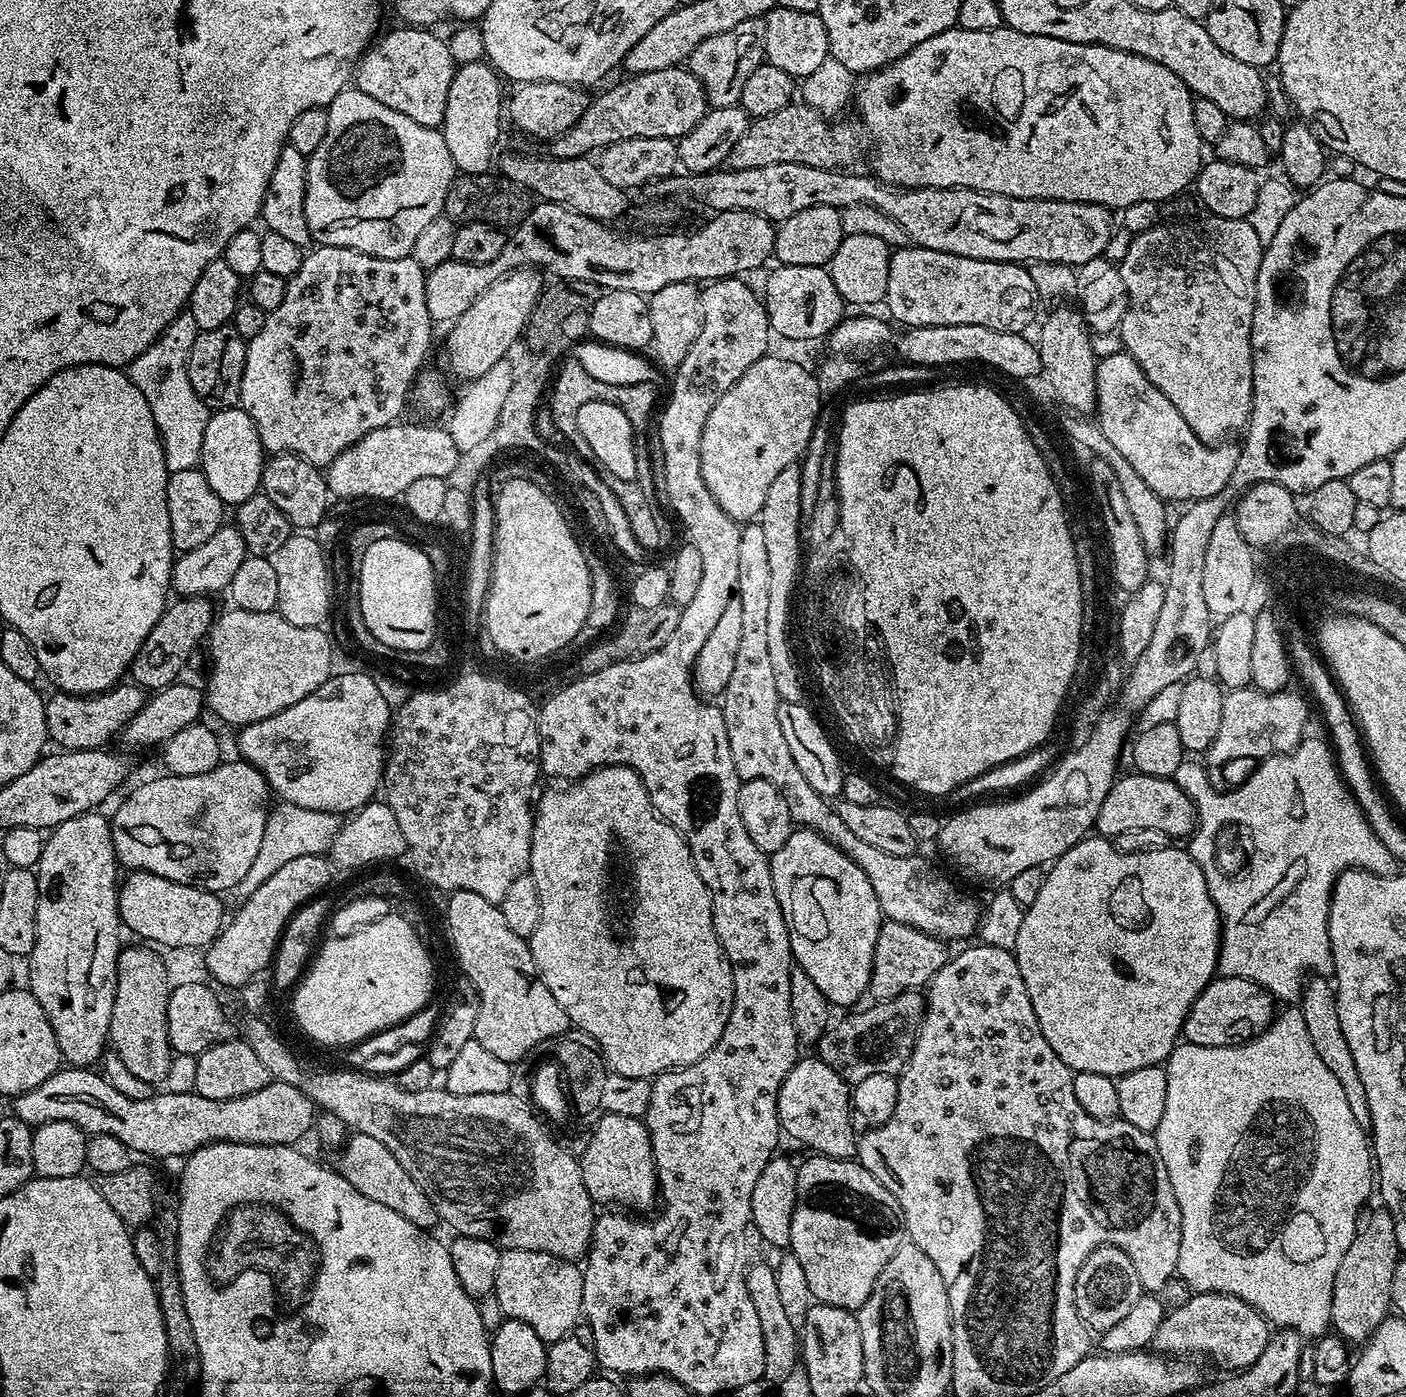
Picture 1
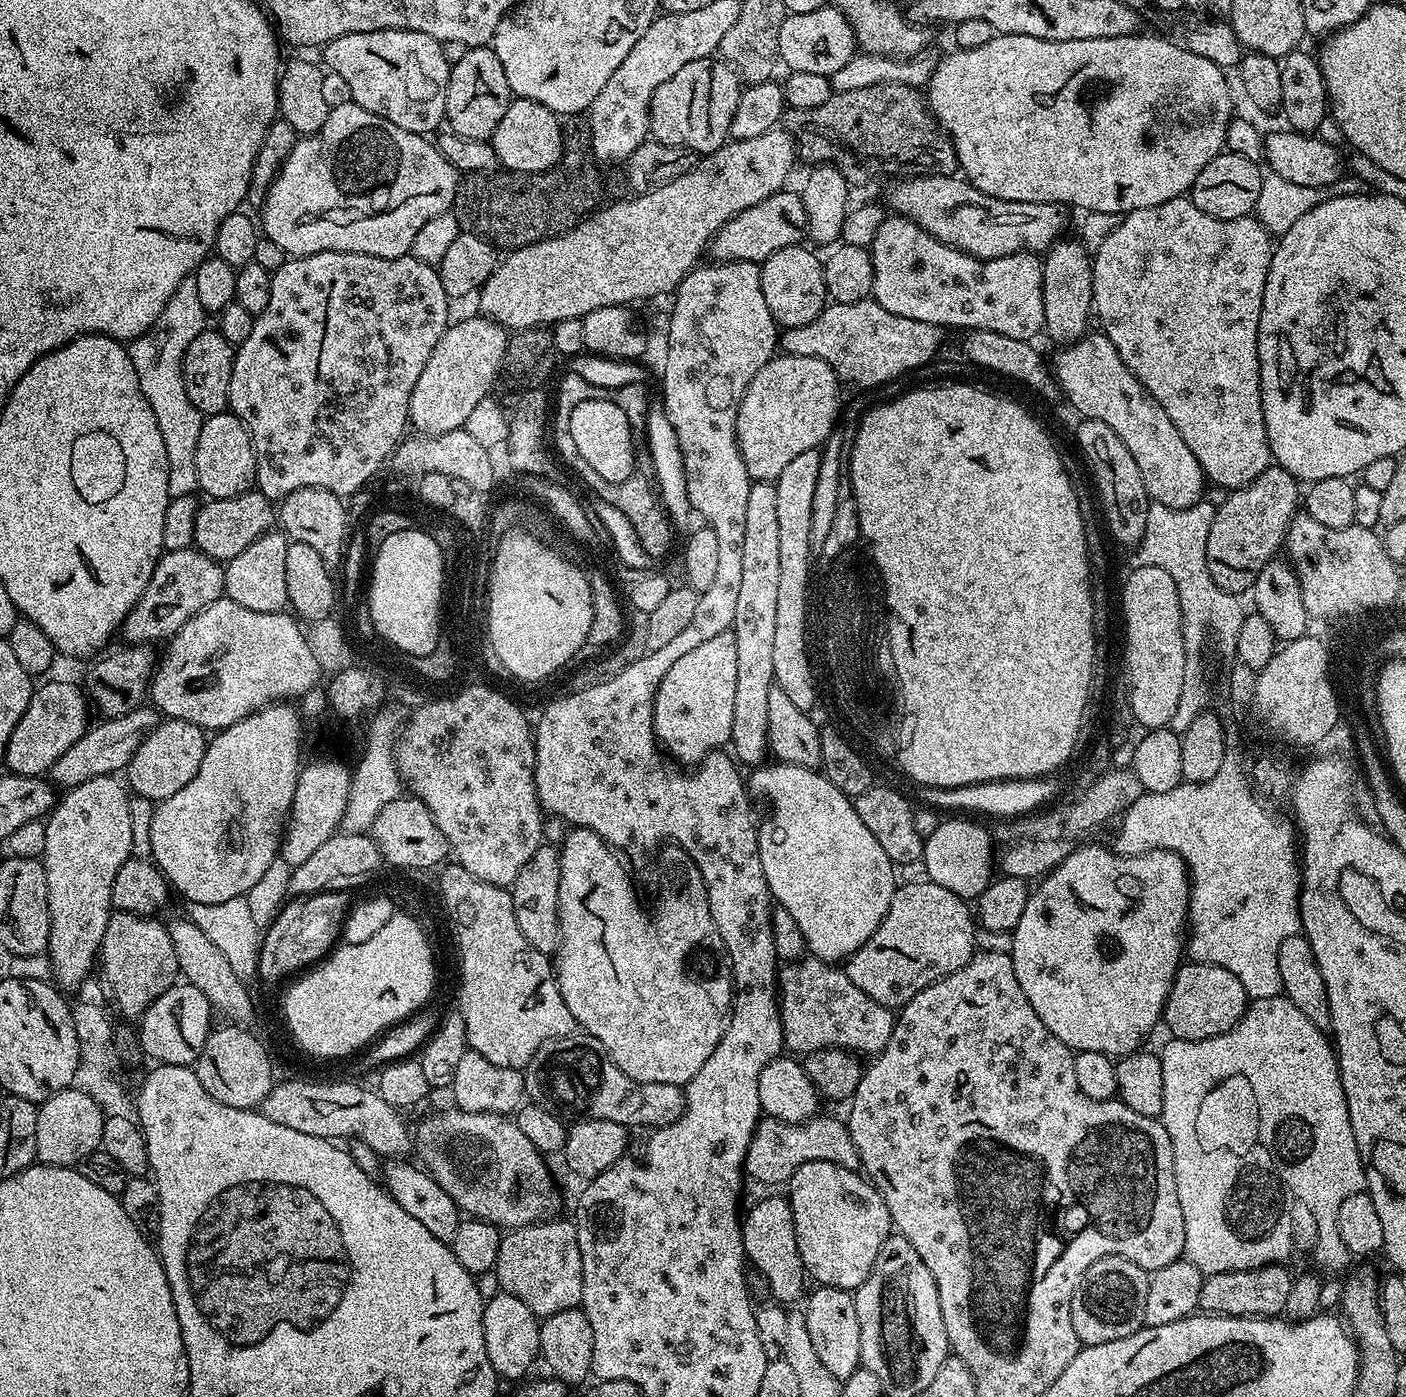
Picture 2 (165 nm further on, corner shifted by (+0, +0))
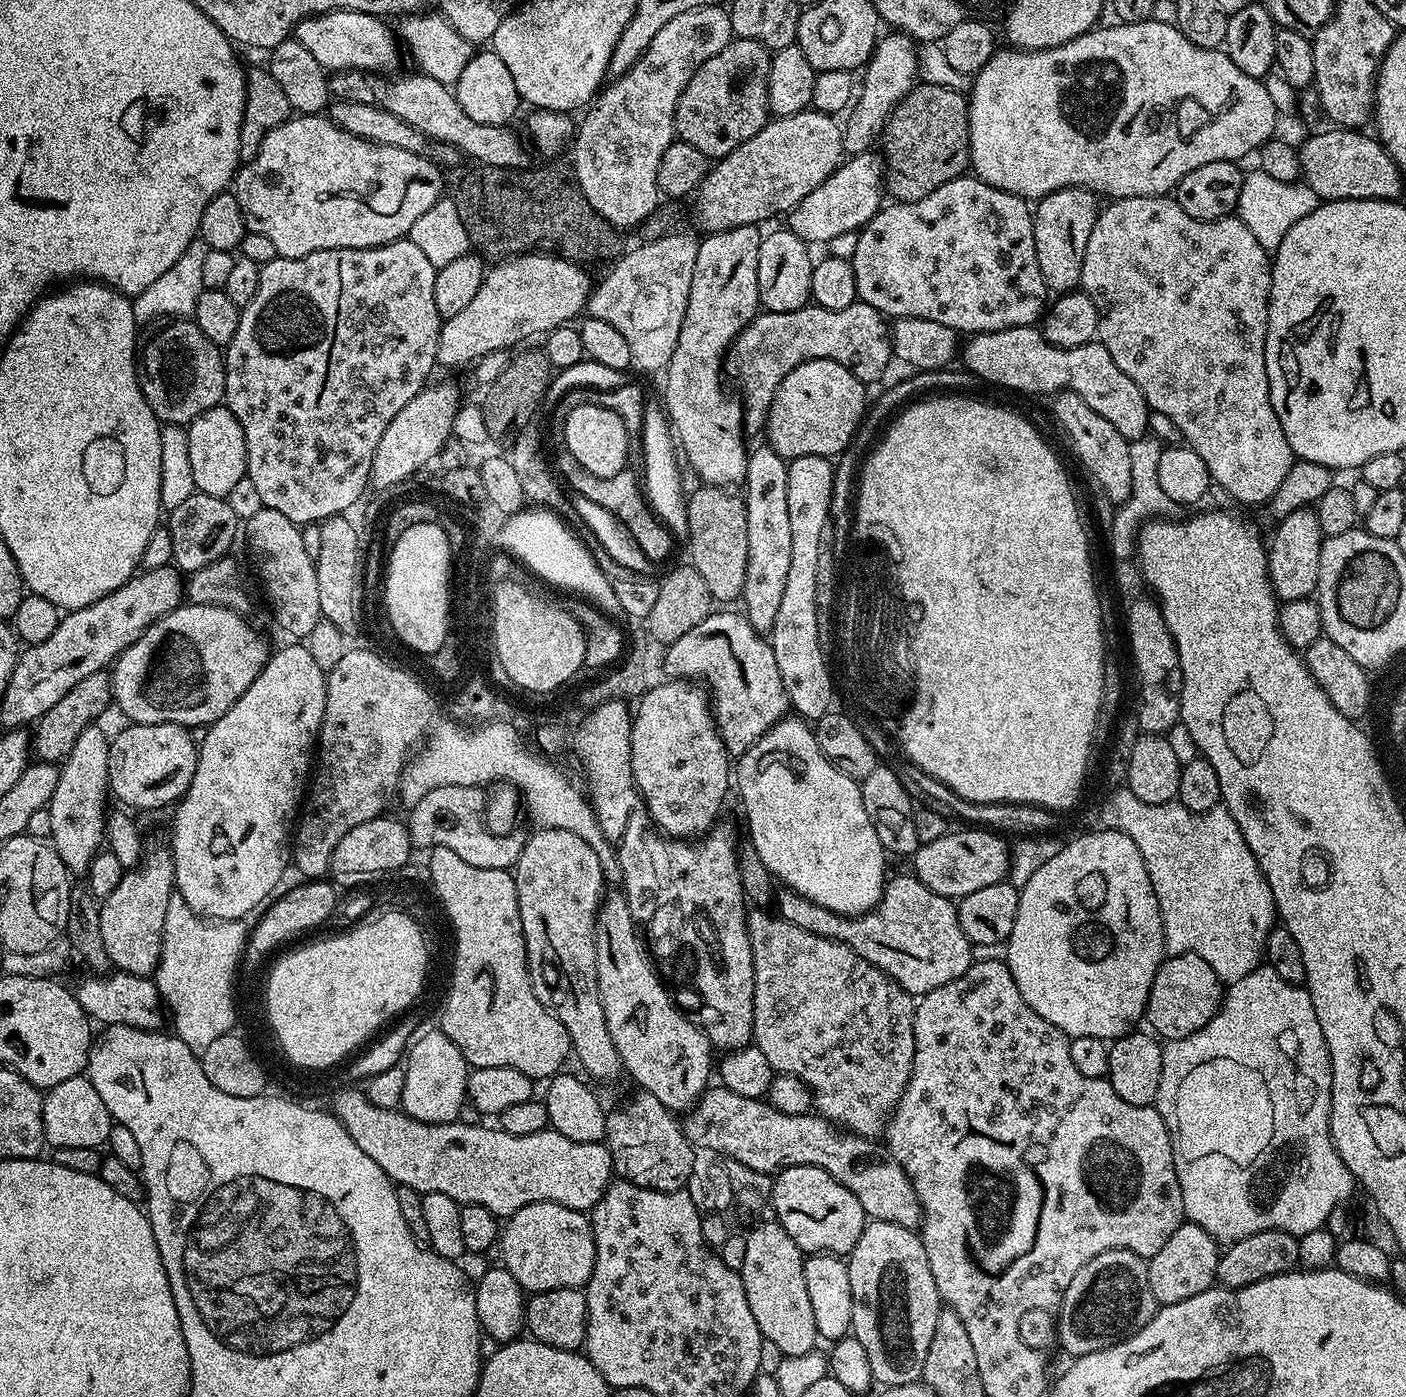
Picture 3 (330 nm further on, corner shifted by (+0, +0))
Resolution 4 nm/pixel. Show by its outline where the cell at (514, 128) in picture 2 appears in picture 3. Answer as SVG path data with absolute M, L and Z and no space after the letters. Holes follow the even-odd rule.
M345 70L343 72L337 72L335 75L331 77L330 80L330 92L336 100L349 100L349 102L366 102L367 104L373 104L374 106L378 106L382 110L390 110L390 114L398 114L398 118L402 118L402 122L406 122L410 126L414 126L418 129L426 138L429 138L434 142L441 142L444 144L453 144L457 150L457 152L463 154L465 157L468 156L475 162L477 165L483 166L489 164L490 166L502 166L503 168L527 168L529 167L530 160L528 160L528 152L529 149L526 147L525 141L522 139L520 141L520 136L518 133L512 129L512 126L505 126L503 124L483 124L482 122L474 122L474 118L470 118L466 114L466 110L462 110L462 106L458 106L458 102L456 101L455 91L449 85L443 84L442 82L438 82L434 78L430 78L429 76L423 74L415 74L416 76L396 76L397 74L377 74L375 72L353 72L351 70Z

